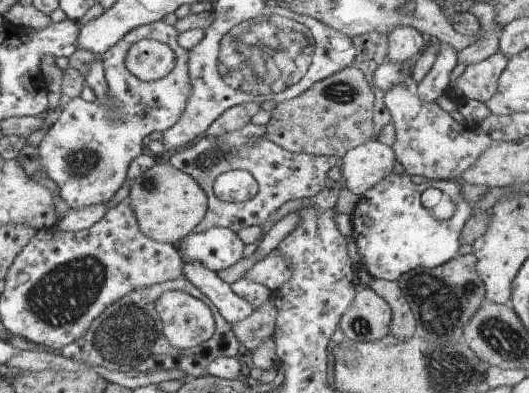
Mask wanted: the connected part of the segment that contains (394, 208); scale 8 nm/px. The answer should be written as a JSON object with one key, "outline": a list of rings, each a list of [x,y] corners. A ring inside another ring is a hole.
{"outline":[[[391,172],[360,196],[354,211],[351,213],[353,240],[358,247],[361,263],[365,266],[367,272],[373,278],[397,282],[404,273],[417,268],[431,269],[453,259],[461,246],[459,239],[463,226],[471,217],[473,208],[473,204],[465,202],[465,198],[460,192],[461,188],[460,180],[427,180],[427,183],[415,184],[411,181],[411,176],[407,172],[401,174]],[[431,187],[439,189],[441,193],[451,197],[451,201],[455,203],[455,213],[449,219],[436,219],[432,210],[423,207],[421,195],[423,195],[423,191],[427,191]]]}

